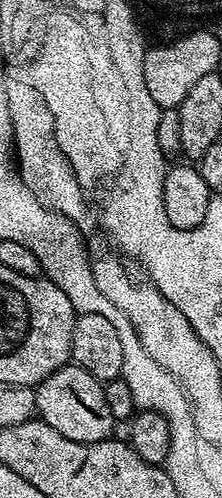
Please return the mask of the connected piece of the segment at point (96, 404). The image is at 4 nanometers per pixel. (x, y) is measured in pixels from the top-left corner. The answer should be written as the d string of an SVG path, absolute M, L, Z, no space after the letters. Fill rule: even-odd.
M72 363L65 365L59 371L47 375L47 379L37 384L35 390L36 416L47 423L47 427L55 427L59 435L84 445L107 441L114 436L115 422L107 408L107 399L103 399L105 386L87 375L83 367Z

